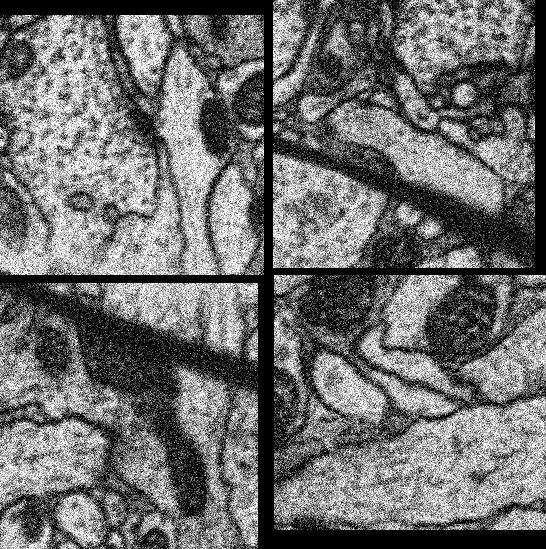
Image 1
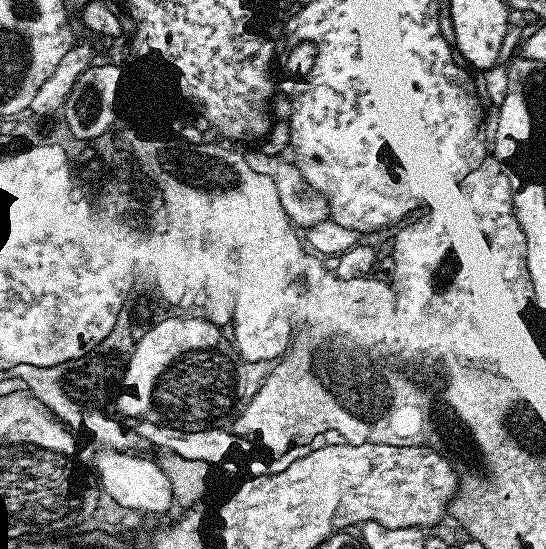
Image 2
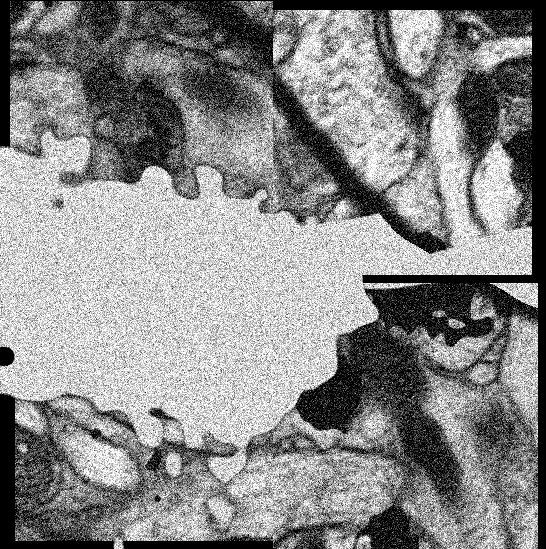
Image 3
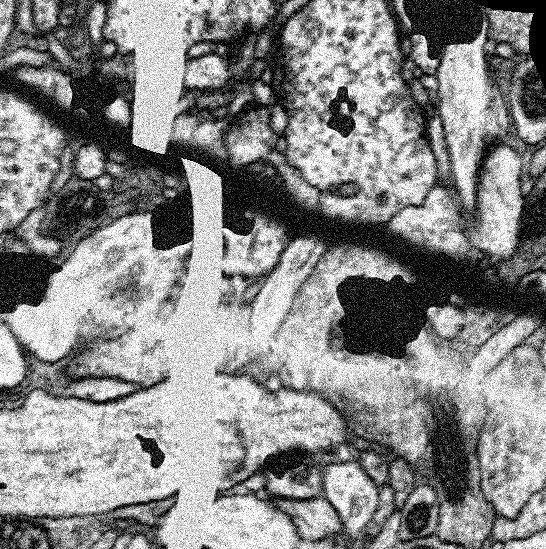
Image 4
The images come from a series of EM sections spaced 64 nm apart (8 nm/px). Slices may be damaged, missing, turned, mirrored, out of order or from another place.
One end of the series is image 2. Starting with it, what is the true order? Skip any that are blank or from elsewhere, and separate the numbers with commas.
2, 3, 1, 4

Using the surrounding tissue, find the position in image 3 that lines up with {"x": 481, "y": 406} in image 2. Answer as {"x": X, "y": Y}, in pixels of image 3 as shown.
{"x": 446, "y": 408}

